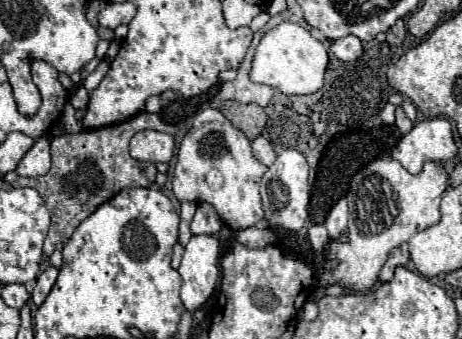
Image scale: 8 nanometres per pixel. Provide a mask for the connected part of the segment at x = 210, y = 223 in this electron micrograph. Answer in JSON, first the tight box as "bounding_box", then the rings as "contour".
{"bounding_box":[191,203,223,235],"contour":[[[201,203],[191,221],[191,233],[193,235],[217,235],[221,231],[221,227],[223,227],[223,223],[217,217],[217,213],[213,211],[213,207],[209,207],[207,203]]]}

